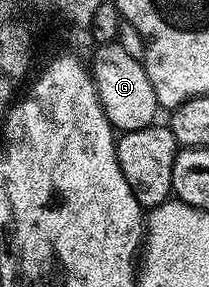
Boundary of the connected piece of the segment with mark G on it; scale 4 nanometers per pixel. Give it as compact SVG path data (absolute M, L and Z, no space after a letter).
M117 41L103 43L97 50L92 62L92 74L100 105L111 127L121 133L151 126L157 120L154 118L160 114L160 108L156 101L156 89L152 89L152 81L148 81L143 60L132 57Z

